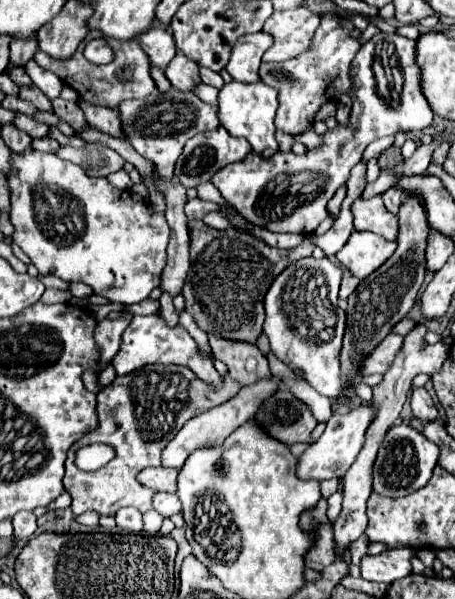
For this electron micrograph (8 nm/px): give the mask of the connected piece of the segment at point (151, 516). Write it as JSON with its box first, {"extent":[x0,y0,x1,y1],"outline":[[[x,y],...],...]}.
{"extent":[143,509,163,533],"outline":[[[151,509],[151,511],[147,511],[147,513],[143,515],[143,523],[145,523],[143,533],[159,533],[161,523],[163,523],[163,517],[161,517],[155,509]]]}

